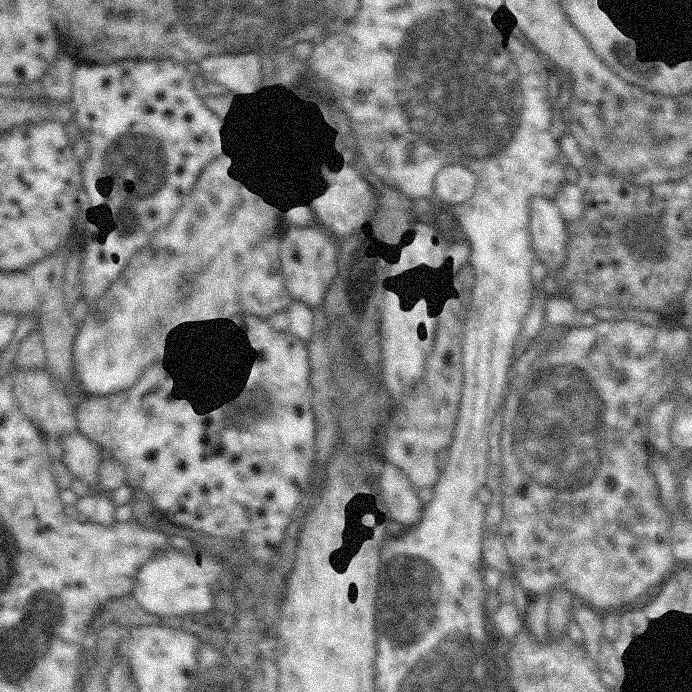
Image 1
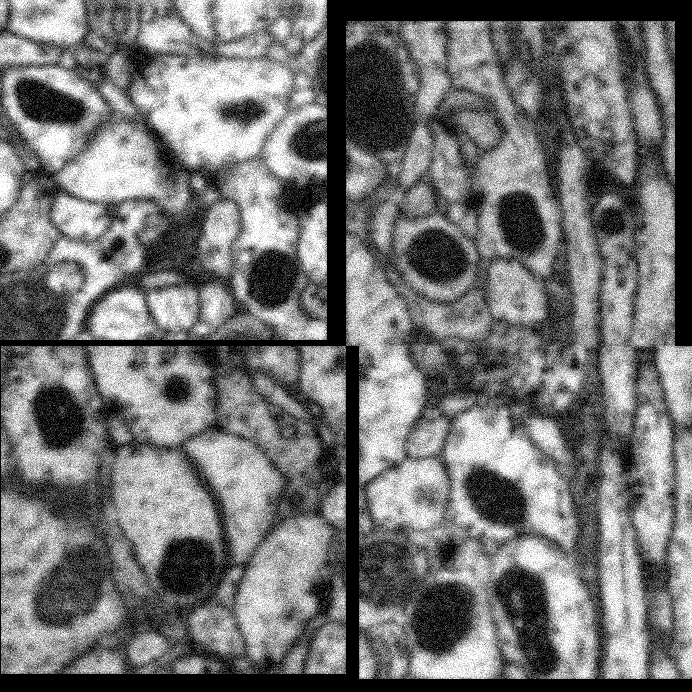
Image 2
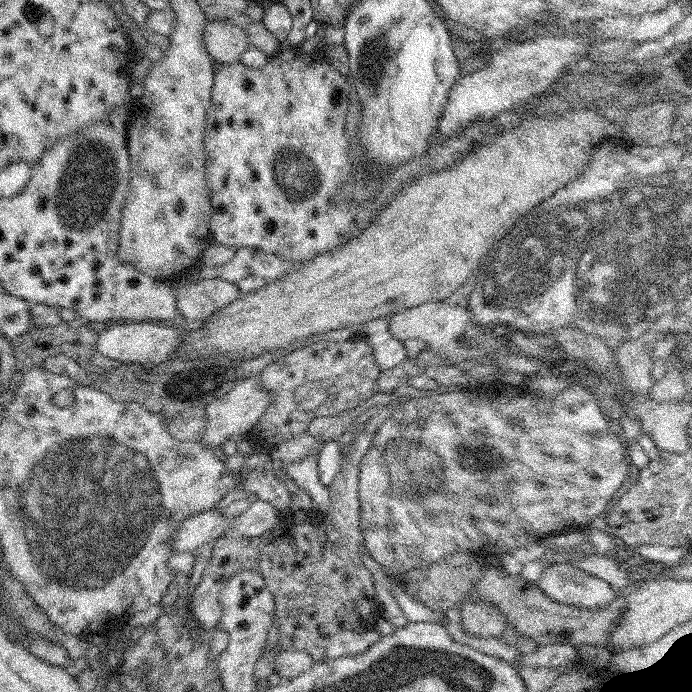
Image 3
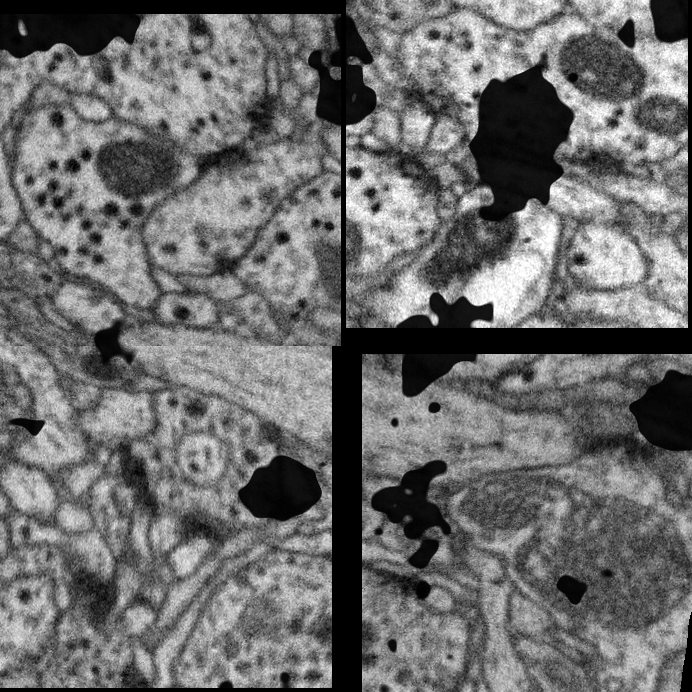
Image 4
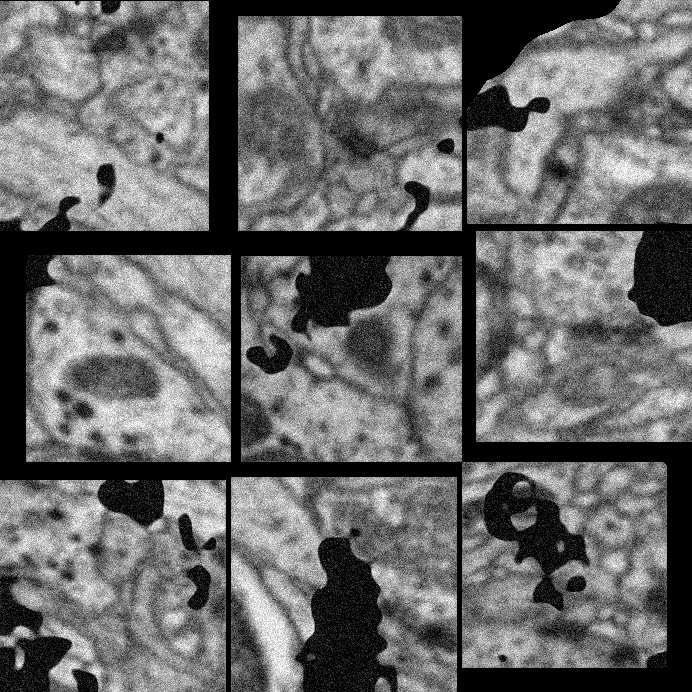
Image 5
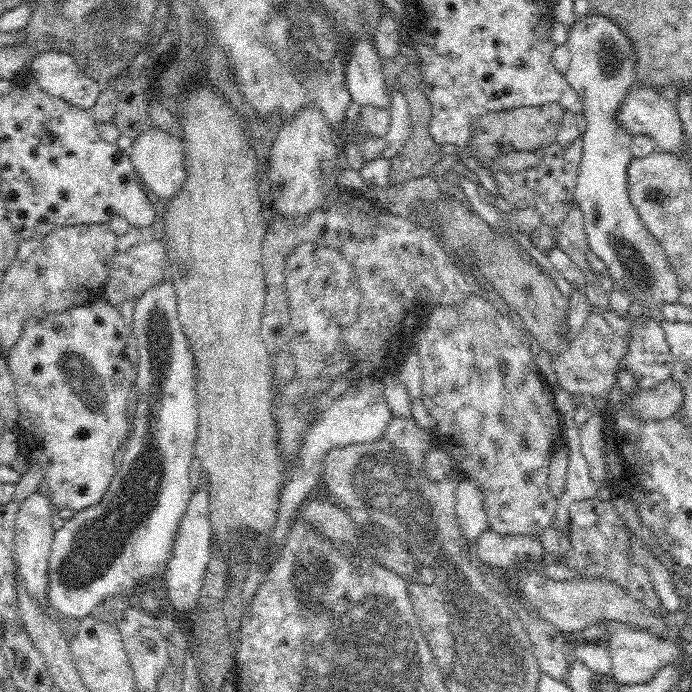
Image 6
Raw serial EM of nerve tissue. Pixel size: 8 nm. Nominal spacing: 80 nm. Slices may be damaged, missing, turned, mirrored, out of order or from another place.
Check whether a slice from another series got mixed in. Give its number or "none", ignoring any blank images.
2

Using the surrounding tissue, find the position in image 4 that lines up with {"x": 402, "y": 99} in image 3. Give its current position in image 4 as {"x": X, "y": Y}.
{"x": 479, "y": 293}

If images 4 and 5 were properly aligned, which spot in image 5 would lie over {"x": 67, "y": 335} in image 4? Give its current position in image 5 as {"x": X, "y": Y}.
{"x": 439, "y": 131}

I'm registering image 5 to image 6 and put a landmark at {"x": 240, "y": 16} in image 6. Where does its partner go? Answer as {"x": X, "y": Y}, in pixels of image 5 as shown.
{"x": 365, "y": 34}

